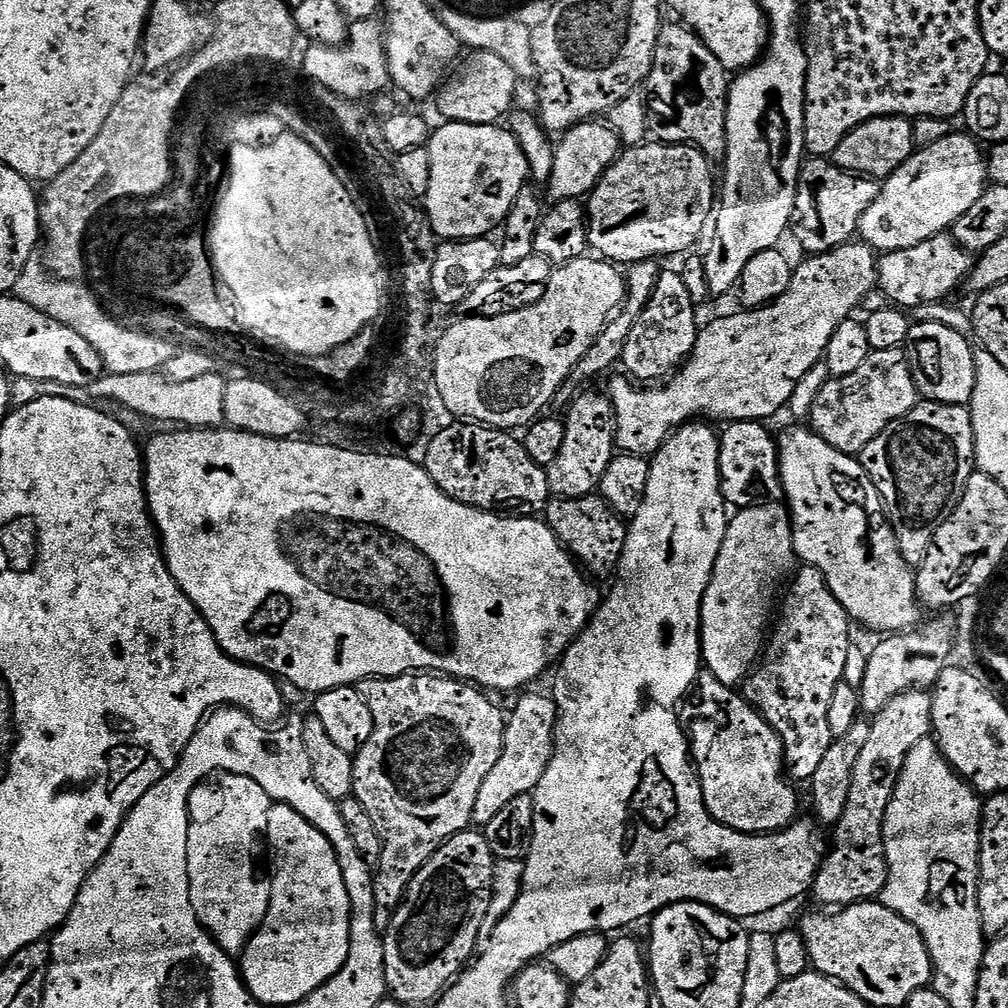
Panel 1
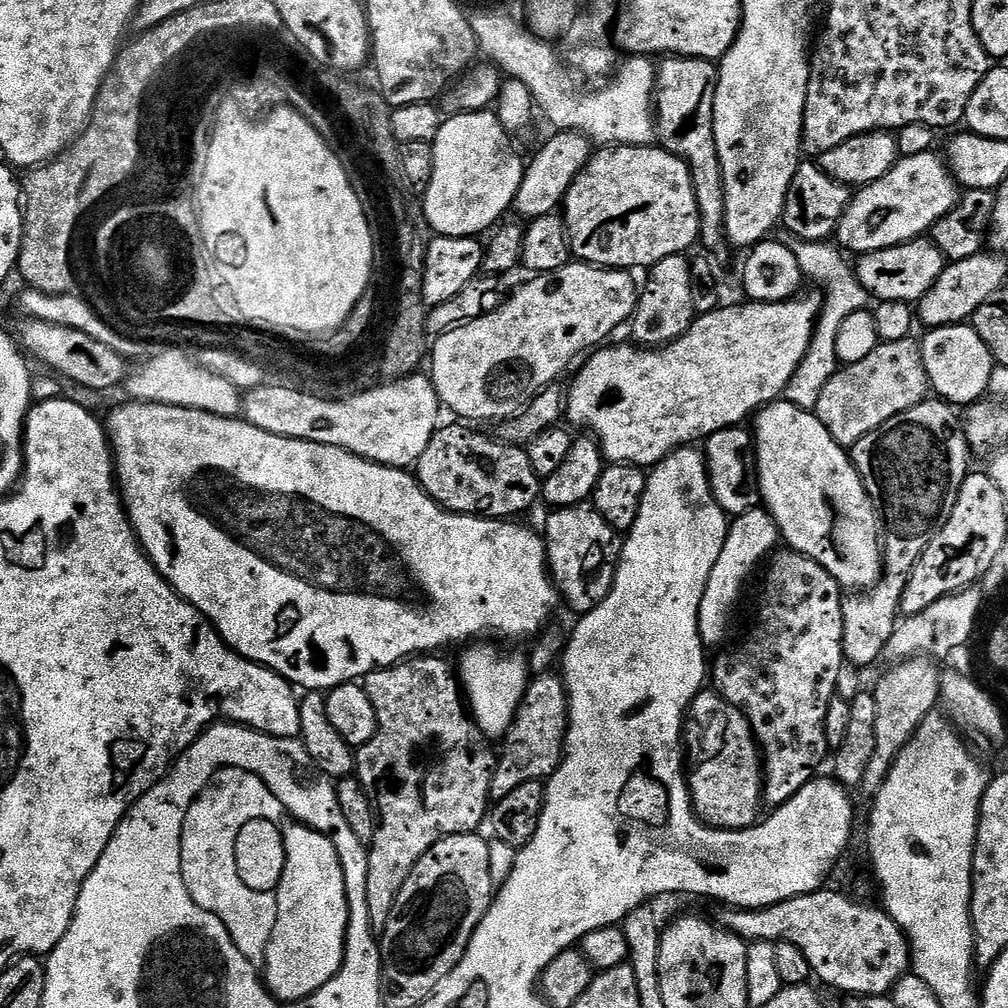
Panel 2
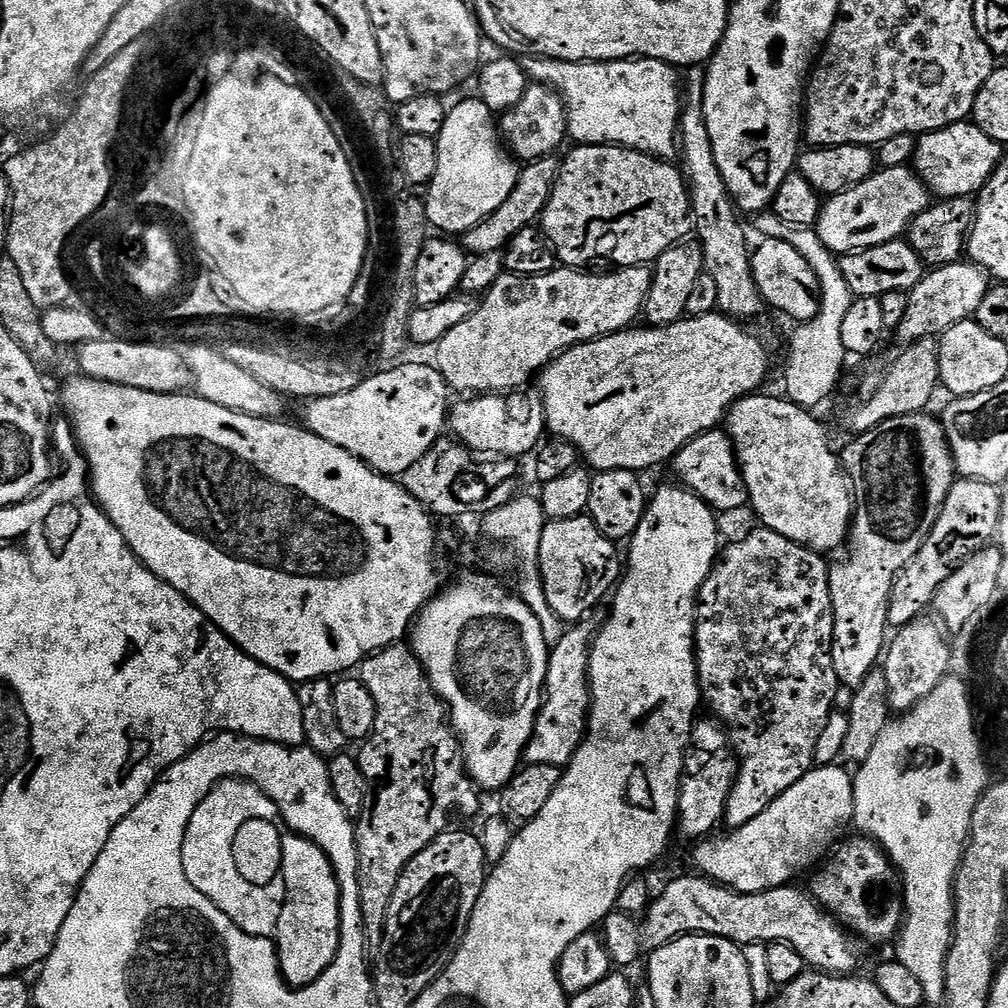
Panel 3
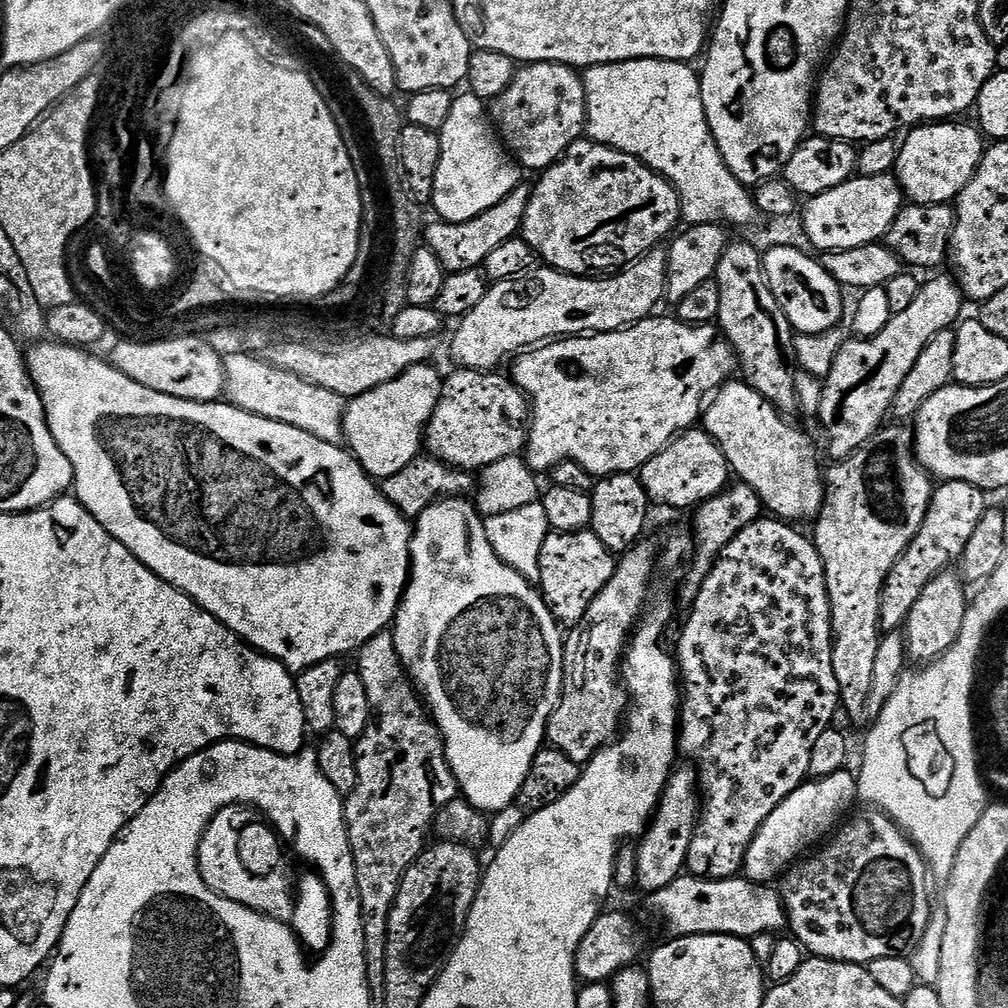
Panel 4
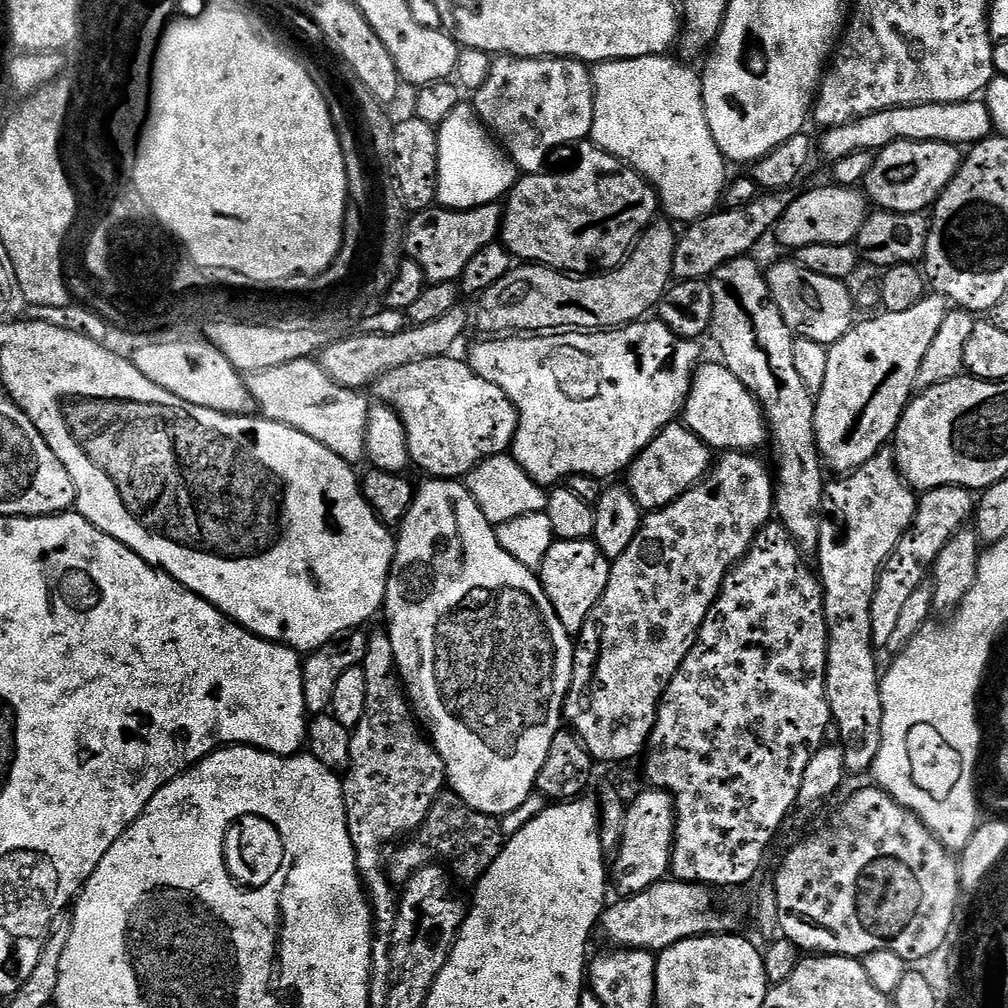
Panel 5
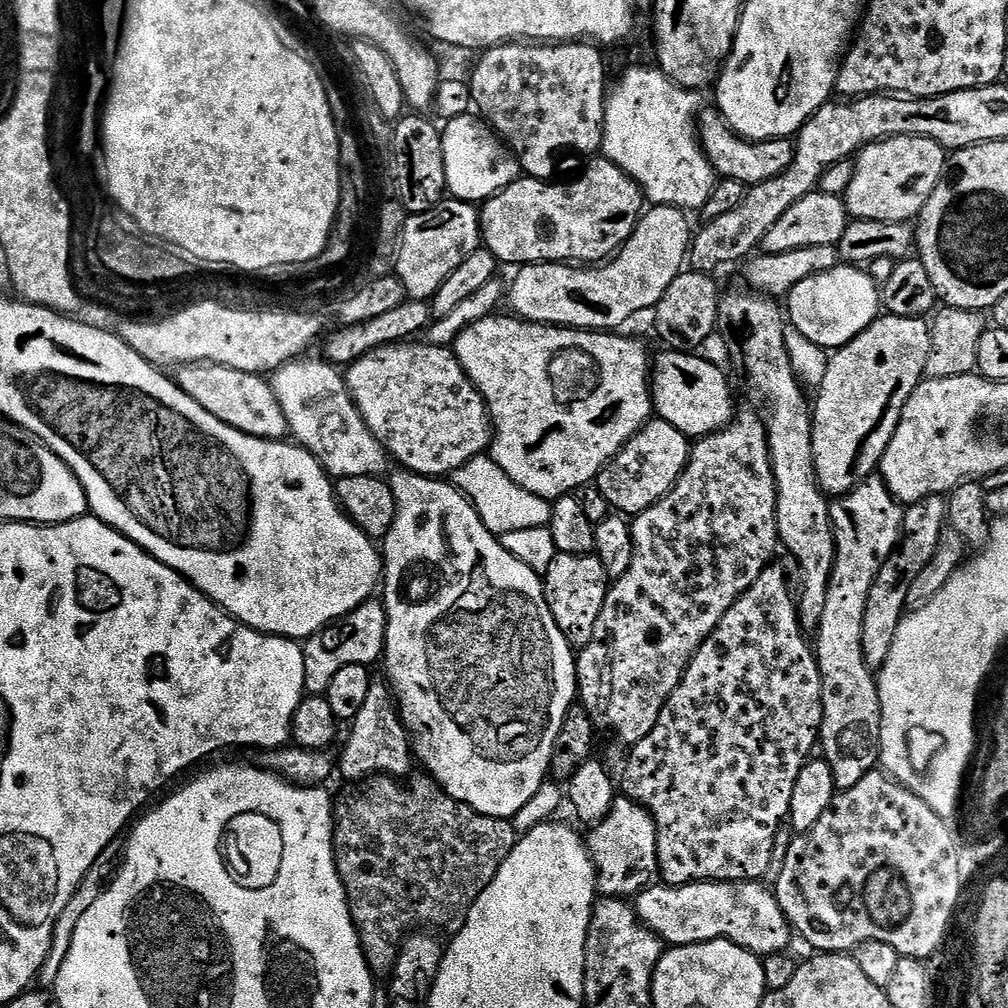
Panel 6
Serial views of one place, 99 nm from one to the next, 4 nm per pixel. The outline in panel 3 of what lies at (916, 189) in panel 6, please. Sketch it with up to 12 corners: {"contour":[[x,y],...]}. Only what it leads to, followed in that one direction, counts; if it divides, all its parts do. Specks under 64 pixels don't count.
{"contour":[[975,122],[917,139],[914,171],[933,197],[972,198],[1002,146]]}

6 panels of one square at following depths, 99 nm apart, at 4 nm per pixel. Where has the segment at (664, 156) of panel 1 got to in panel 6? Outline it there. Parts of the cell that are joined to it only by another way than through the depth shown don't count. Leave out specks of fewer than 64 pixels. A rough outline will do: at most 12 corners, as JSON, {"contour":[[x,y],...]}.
{"contour":[[614,162],[521,178],[483,201],[501,265],[596,266],[645,211]]}

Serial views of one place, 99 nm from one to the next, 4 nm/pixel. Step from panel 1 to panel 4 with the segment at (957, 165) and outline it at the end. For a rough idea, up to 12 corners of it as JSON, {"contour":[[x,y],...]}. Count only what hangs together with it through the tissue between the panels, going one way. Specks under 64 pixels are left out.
{"contour":[[895,175],[811,197],[804,232],[821,253],[875,244],[906,197]]}

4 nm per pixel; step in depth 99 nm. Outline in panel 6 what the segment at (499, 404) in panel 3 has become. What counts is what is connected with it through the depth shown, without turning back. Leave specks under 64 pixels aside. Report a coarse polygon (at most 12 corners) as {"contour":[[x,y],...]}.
{"contour":[[391,344],[348,390],[401,469],[448,478],[492,420],[451,347]]}

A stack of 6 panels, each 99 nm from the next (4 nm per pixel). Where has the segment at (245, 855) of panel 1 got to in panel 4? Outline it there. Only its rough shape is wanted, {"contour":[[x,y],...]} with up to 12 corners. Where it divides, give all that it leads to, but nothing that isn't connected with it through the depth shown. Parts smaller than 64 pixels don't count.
{"contour":[[251,806],[223,808],[198,850],[206,886],[285,922],[290,884],[251,873],[242,837],[266,823]]}

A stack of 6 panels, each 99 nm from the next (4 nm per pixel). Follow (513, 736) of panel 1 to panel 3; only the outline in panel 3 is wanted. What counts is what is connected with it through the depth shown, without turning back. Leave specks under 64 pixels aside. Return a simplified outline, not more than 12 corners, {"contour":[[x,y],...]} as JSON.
{"contour":[[585,618],[551,645],[524,764],[563,769],[584,741],[592,694]]}

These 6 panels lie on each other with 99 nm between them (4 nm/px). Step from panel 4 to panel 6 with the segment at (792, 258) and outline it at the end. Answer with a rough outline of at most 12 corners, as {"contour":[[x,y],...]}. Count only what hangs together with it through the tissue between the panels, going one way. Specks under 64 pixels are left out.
{"contour":[[860,266],[798,282],[790,324],[822,349],[878,319],[882,292]]}

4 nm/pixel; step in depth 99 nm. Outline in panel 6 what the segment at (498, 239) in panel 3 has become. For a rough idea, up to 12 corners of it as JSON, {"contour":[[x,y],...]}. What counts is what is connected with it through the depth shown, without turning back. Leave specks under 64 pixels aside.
{"contour":[[480,208],[407,217],[394,275],[431,301],[481,244]]}

